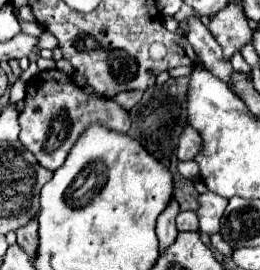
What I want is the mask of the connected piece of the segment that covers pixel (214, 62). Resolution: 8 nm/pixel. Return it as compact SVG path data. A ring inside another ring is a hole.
M190 18L188 24L190 24L190 30L188 30L186 38L192 44L194 52L198 54L198 66L202 70L210 70L210 74L214 74L216 78L222 78L222 82L226 82L232 88L234 68L232 68L230 60L224 58L222 48L218 46L218 42L210 34L210 30L198 18Z

